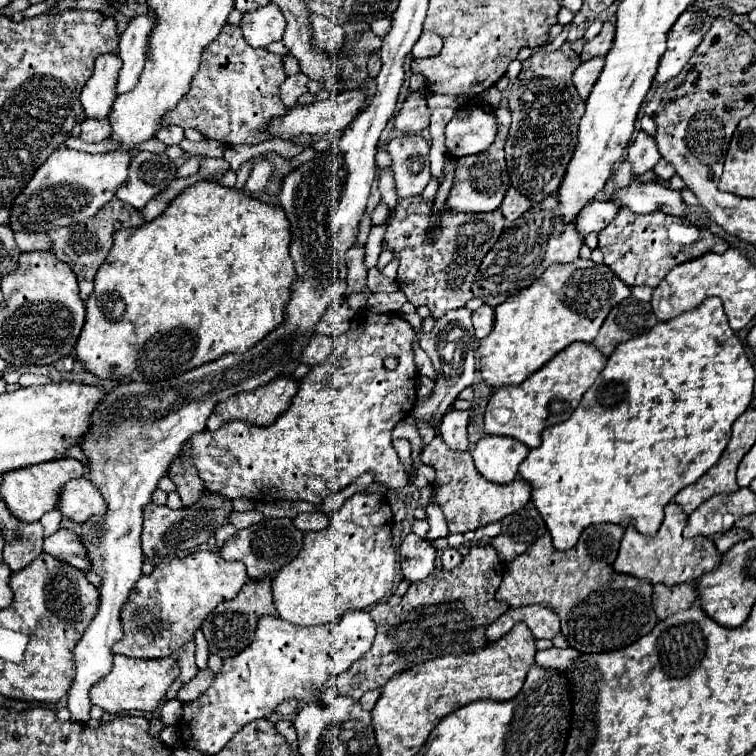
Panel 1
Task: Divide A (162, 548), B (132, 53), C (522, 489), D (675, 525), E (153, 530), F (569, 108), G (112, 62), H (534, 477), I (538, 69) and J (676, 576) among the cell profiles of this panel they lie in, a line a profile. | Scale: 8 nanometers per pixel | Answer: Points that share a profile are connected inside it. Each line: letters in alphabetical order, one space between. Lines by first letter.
A E
B
C
D J
F I
G
H

